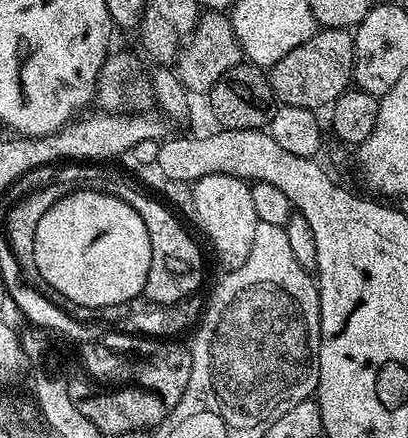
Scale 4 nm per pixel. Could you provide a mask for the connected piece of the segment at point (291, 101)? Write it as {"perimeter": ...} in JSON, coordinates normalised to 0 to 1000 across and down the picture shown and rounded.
{"perimeter":[[[777,66],[750,100],[730,100],[721,119],[701,119],[691,137],[662,153],[657,187],[667,194],[667,221],[689,242],[750,247],[782,253],[784,242],[811,244],[816,233],[855,203],[868,146],[868,84],[850,66]]]}

